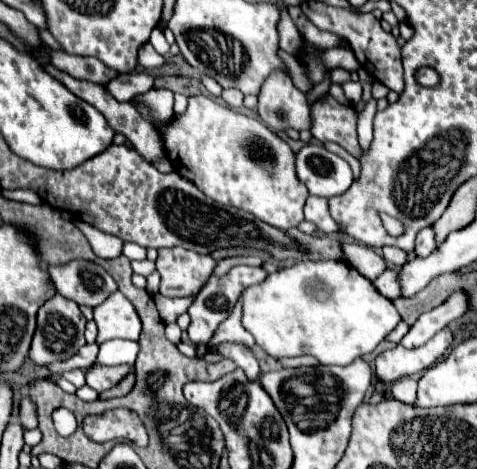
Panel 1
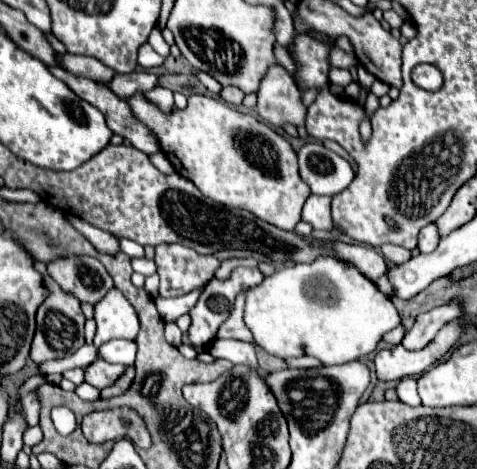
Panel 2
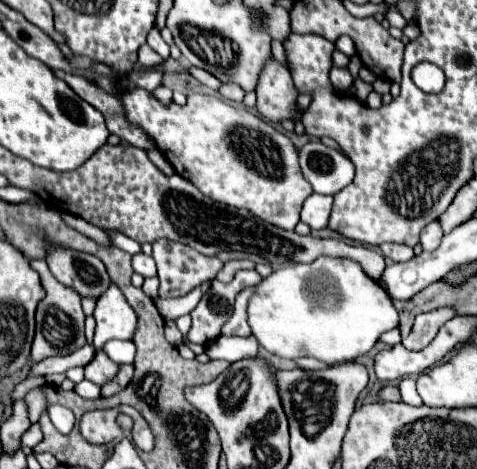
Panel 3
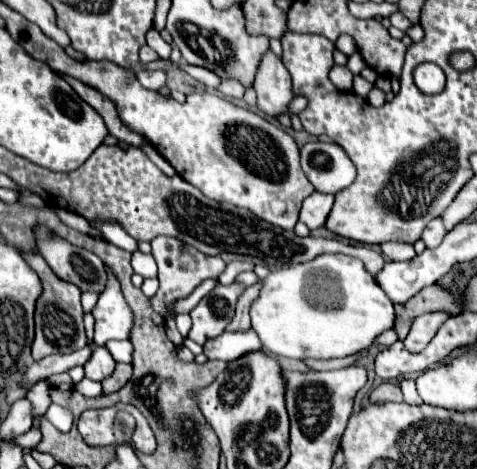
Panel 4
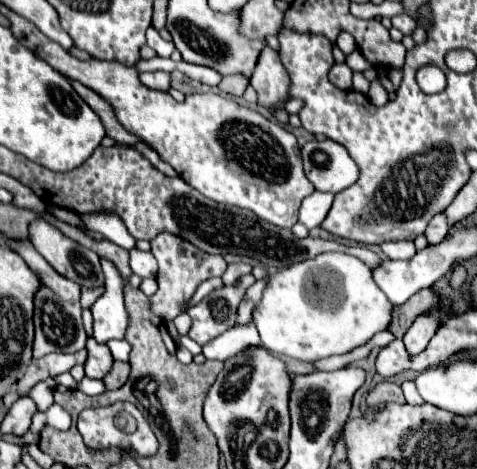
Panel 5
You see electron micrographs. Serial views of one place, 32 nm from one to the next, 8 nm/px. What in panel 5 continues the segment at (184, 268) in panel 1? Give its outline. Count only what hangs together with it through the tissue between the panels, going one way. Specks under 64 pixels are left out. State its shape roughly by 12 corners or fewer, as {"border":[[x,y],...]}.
{"border":[[160,234],[152,312],[174,320],[202,280],[222,276],[222,256]]}

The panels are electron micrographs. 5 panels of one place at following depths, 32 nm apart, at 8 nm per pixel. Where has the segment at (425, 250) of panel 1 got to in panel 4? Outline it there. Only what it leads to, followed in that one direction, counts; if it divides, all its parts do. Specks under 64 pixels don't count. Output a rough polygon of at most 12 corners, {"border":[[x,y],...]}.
{"border":[[442,218],[432,220],[422,232],[424,246],[436,248],[446,230]]}

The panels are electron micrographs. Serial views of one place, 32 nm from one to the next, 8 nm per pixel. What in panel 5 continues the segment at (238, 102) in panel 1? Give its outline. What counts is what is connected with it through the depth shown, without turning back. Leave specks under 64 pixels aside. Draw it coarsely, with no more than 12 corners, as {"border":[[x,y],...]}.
{"border":[[226,76],[218,88],[242,96],[248,82],[242,76]]}

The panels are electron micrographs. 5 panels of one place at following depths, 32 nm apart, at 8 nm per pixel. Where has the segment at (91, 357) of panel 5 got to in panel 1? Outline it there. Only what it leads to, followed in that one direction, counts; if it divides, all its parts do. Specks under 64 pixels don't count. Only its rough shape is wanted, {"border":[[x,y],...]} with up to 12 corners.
{"border":[[92,366],[86,384],[96,392],[116,386],[130,366]]}

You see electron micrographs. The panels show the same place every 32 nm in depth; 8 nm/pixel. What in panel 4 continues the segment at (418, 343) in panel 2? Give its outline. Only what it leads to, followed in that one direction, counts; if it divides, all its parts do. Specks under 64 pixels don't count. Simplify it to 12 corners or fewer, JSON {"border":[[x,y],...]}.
{"border":[[446,310],[418,316],[404,338],[410,352],[422,352],[452,314]]}

